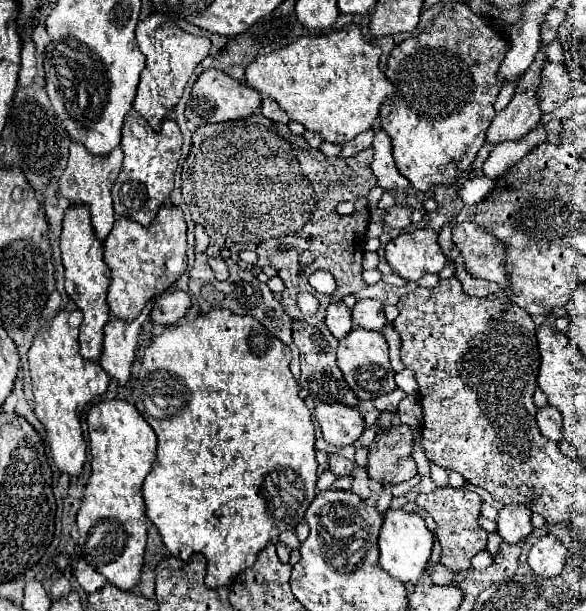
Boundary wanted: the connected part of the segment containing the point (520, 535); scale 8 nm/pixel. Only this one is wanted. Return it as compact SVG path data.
M510 505L500 509L496 525L498 525L498 535L502 537L502 541L512 545L526 539L530 531L534 529L530 523L530 515L532 511L522 505Z

